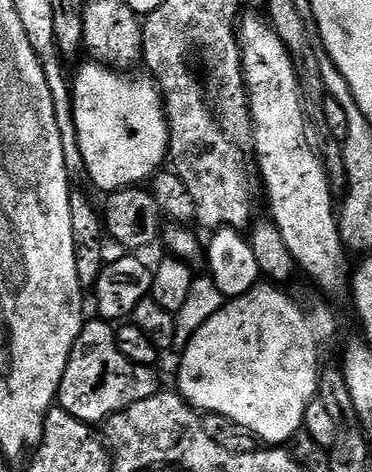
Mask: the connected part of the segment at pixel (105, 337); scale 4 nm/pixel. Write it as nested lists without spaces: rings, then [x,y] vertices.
[[[105,320],[93,321],[83,325],[72,348],[68,368],[64,368],[64,376],[60,380],[56,402],[64,412],[76,416],[76,420],[99,424],[105,423],[116,412],[132,408],[132,404],[140,404],[140,400],[148,400],[148,396],[156,396],[160,386],[159,371],[155,367],[136,364],[128,360],[124,352],[120,352],[118,335],[111,323]]]

